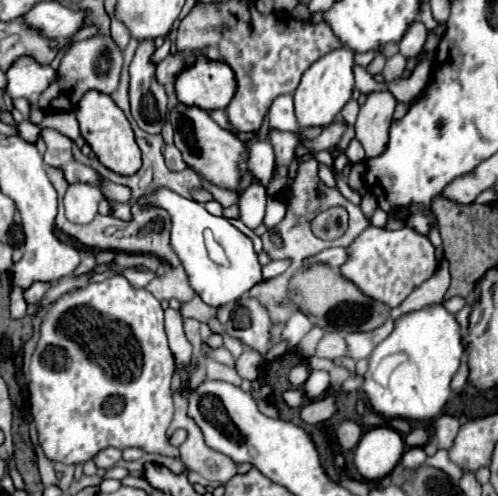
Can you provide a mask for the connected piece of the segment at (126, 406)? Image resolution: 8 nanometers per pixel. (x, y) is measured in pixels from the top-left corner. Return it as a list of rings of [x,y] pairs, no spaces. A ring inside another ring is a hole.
[[[112,275],[112,277],[108,277],[108,279],[100,281],[100,283],[88,283],[86,287],[64,293],[60,299],[56,299],[52,303],[48,313],[42,317],[40,339],[38,339],[38,345],[36,345],[32,361],[30,361],[30,383],[28,383],[30,413],[32,413],[32,419],[36,423],[38,441],[42,445],[42,449],[44,449],[44,455],[48,459],[52,459],[52,461],[60,461],[60,463],[66,463],[66,465],[86,463],[98,451],[102,451],[106,447],[116,447],[116,449],[138,447],[144,453],[156,453],[156,455],[164,455],[164,457],[178,457],[178,449],[172,447],[168,443],[168,439],[166,439],[166,429],[168,429],[168,425],[172,421],[172,413],[174,413],[172,389],[170,389],[174,369],[176,369],[174,355],[172,355],[172,351],[168,347],[168,339],[166,339],[166,331],[164,331],[164,311],[160,307],[160,301],[152,293],[148,293],[146,289],[132,287],[128,283],[128,279],[122,277],[122,275]]]

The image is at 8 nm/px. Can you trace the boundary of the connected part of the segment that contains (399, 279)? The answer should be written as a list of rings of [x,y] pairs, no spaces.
[[[370,225],[346,247],[346,253],[348,259],[340,265],[342,277],[352,281],[370,299],[380,301],[388,307],[398,307],[418,285],[428,281],[438,269],[434,245],[426,235],[418,233],[412,227],[390,231]]]

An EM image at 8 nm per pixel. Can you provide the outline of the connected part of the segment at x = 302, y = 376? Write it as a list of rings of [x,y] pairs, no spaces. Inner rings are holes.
[[[302,363],[302,365],[296,365],[296,367],[290,371],[288,379],[290,379],[290,383],[292,383],[294,387],[300,387],[300,385],[308,379],[308,375],[310,375],[310,369],[308,369],[306,363]]]

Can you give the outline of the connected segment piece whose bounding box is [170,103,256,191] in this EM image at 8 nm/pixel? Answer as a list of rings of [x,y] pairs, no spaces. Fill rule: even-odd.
[[[178,103],[170,111],[170,123],[174,127],[174,145],[180,149],[186,165],[206,177],[210,183],[232,191],[244,191],[252,181],[256,181],[246,169],[248,147],[230,131],[218,127],[208,115],[208,111]]]

